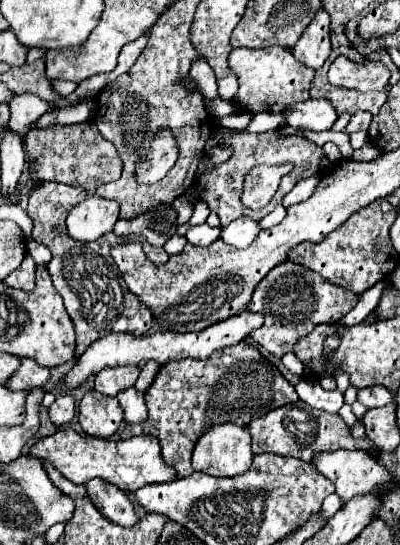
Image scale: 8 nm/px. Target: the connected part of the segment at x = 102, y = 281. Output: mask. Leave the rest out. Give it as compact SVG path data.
M40 182L36 190L30 194L28 216L34 222L30 240L40 242L50 248L52 260L48 262L48 272L60 296L64 298L64 306L74 320L76 326L76 356L82 356L84 350L96 342L98 338L112 332L128 332L134 336L142 336L152 328L152 314L138 296L134 296L118 272L110 256L110 248L114 246L116 236L108 234L106 244L84 244L76 242L66 232L66 216L74 204L86 200L86 192L82 188L58 184L58 182Z

